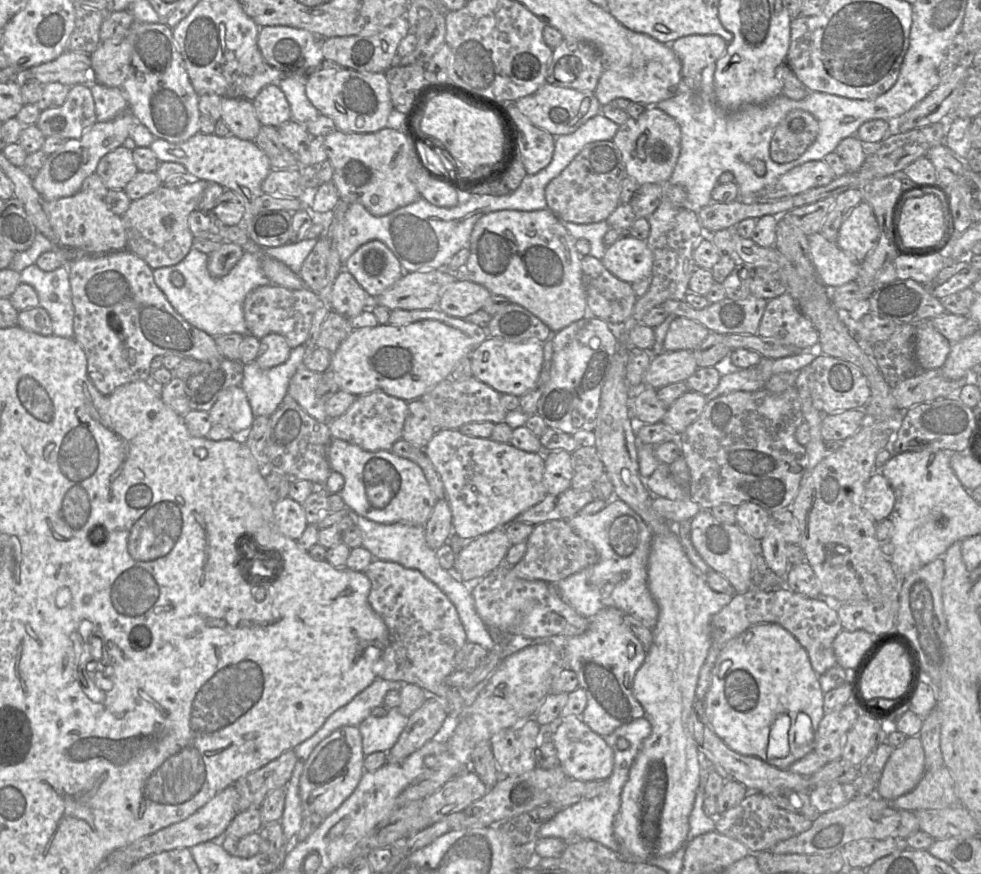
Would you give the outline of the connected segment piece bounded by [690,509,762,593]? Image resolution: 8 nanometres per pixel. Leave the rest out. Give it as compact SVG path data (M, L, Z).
M702 509L691 522L691 541L706 564L723 575L736 593L745 593L752 588L751 564L755 555L762 554L761 540L750 537L736 524L725 524L711 513Z

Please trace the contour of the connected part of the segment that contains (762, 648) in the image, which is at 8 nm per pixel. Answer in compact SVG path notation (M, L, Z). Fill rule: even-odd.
M761 623L751 626L724 645L713 667L711 684L703 704L705 715L714 732L729 748L742 755L755 756L780 769L788 769L794 762L814 751L818 727L825 715L824 692L820 686L819 676L812 668L807 651L789 631L776 623Z

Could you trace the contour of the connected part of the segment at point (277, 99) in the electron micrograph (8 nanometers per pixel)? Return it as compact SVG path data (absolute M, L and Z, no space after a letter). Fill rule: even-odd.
M276 84L264 87L252 103L261 125L278 128L292 119L286 96Z

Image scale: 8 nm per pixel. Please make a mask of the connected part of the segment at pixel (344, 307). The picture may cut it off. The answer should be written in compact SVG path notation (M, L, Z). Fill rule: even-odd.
M342 269L331 290L331 310L347 317L354 318L361 314L367 307L369 294L361 287L353 275Z

